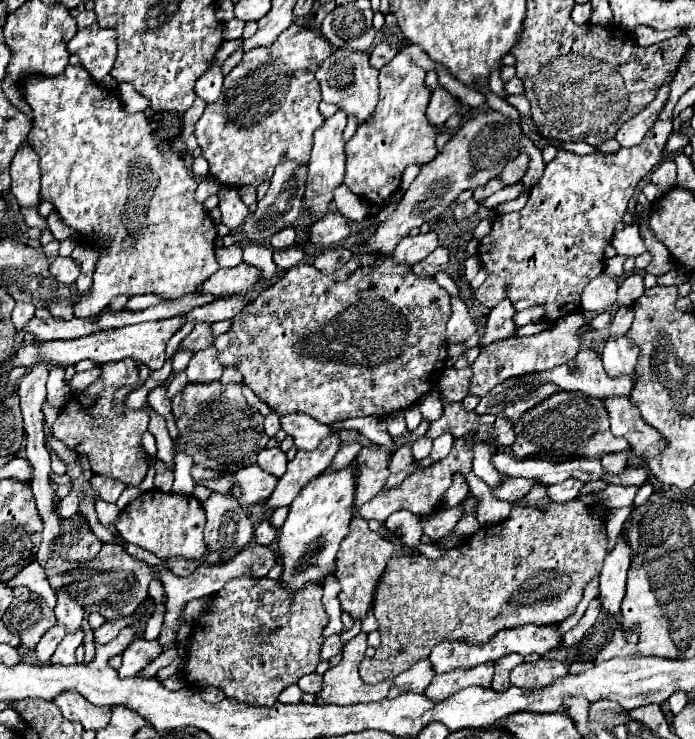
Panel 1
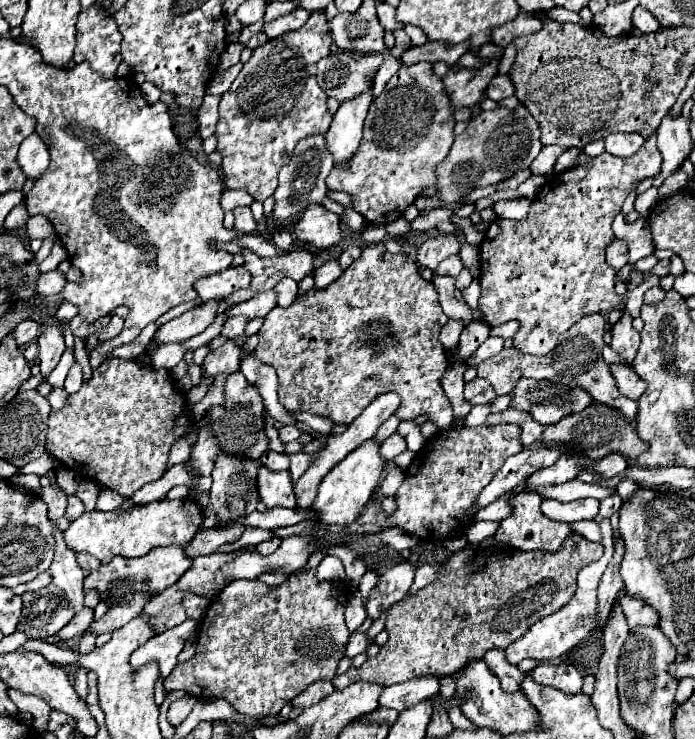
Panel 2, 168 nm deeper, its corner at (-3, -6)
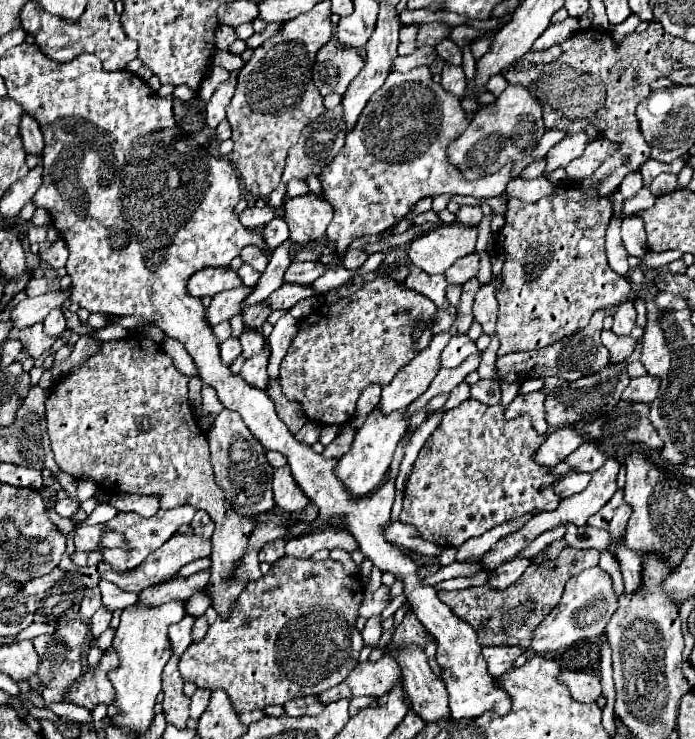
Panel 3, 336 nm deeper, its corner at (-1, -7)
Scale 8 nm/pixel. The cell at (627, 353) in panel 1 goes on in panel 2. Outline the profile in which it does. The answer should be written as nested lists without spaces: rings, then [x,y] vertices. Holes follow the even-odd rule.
[[[628,312],[622,314],[622,318],[612,328],[612,342],[610,348],[624,360],[624,364],[632,364],[636,358],[636,352],[640,348],[640,334],[632,328],[632,316]]]

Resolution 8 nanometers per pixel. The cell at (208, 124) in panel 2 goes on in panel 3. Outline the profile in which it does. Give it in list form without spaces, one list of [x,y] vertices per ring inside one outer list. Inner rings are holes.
[[[238,69],[232,71],[232,73],[230,73],[230,79],[218,85],[218,89],[214,91],[212,99],[210,99],[208,105],[206,105],[206,121],[208,121],[208,125],[210,125],[212,129],[216,129],[216,125],[226,119],[226,107],[228,107],[232,95],[234,95],[238,73],[240,73]]]

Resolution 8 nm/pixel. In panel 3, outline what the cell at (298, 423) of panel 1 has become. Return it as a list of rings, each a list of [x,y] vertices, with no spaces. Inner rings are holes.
[[[244,329],[242,333],[240,333],[240,343],[242,343],[242,355],[248,359],[250,355],[256,355],[258,351],[262,351],[262,341],[264,341],[264,337],[262,337],[262,333],[258,331],[258,329]]]

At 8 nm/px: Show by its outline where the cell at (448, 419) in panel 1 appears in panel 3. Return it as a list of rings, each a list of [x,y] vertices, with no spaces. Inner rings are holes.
[[[534,391],[534,393],[526,393],[526,395],[516,395],[516,397],[514,397],[514,405],[508,405],[508,409],[506,409],[506,419],[514,419],[514,415],[528,413],[528,415],[532,417],[534,429],[542,435],[542,433],[546,433],[546,429],[548,429],[544,401],[546,401],[546,393],[544,393],[544,391]]]

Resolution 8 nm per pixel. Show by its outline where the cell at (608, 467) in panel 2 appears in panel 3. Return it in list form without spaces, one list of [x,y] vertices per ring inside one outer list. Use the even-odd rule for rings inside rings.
[[[610,457],[598,471],[592,473],[592,481],[582,493],[562,499],[556,511],[532,517],[524,527],[532,527],[538,537],[540,533],[564,523],[586,525],[588,517],[594,515],[600,507],[604,507],[604,503],[616,493],[618,469],[620,469],[620,463],[614,457]]]

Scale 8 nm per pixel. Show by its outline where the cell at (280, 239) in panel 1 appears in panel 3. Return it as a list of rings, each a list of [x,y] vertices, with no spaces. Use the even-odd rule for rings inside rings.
[[[274,217],[270,223],[264,225],[264,231],[262,231],[262,237],[266,239],[266,245],[270,249],[278,247],[280,243],[284,243],[288,239],[288,227],[286,227],[286,221],[282,217]]]

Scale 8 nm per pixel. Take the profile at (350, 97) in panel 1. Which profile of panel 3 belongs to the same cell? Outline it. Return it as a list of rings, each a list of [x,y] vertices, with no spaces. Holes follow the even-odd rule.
[[[332,41],[326,43],[316,55],[312,83],[318,87],[322,95],[328,93],[342,95],[362,67],[364,61],[354,49],[342,47],[336,41]]]

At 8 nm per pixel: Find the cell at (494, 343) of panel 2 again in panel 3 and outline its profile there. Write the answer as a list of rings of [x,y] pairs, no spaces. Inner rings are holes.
[[[480,353],[470,355],[462,365],[458,365],[456,369],[440,369],[440,373],[434,377],[434,381],[430,383],[430,387],[426,389],[424,395],[420,395],[412,405],[408,405],[408,415],[412,415],[414,411],[418,411],[422,405],[426,405],[432,397],[440,395],[440,393],[450,393],[458,383],[464,381],[464,377],[470,371],[476,371],[480,363]]]

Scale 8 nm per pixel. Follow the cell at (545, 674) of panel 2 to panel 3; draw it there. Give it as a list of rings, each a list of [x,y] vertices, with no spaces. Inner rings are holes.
[[[562,671],[560,679],[570,689],[572,699],[578,701],[578,703],[596,703],[596,699],[602,695],[600,677],[594,675],[594,673]]]

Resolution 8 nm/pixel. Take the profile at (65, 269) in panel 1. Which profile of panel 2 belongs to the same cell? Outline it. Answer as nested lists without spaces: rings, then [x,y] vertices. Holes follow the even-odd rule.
[[[52,270],[52,272],[40,274],[36,290],[40,290],[42,296],[60,296],[66,284],[68,284],[66,276],[60,270]]]

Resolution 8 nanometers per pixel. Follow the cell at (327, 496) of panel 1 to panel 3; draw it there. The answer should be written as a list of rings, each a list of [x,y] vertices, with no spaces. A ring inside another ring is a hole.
[[[374,409],[368,419],[364,421],[364,425],[356,431],[352,449],[340,457],[338,467],[336,467],[336,475],[338,479],[346,485],[346,489],[356,495],[356,497],[364,497],[370,491],[374,491],[374,487],[380,485],[380,481],[384,479],[386,471],[390,469],[392,463],[392,455],[394,449],[398,445],[398,441],[406,435],[410,427],[410,417],[406,415],[406,409],[398,409],[392,411],[390,415],[384,415],[382,411]]]

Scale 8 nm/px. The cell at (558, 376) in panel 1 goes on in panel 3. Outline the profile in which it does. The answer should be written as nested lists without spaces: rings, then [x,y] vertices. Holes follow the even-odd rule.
[[[644,375],[638,379],[630,379],[630,385],[626,387],[622,399],[626,401],[638,401],[638,403],[652,403],[658,395],[660,379],[652,375]]]

